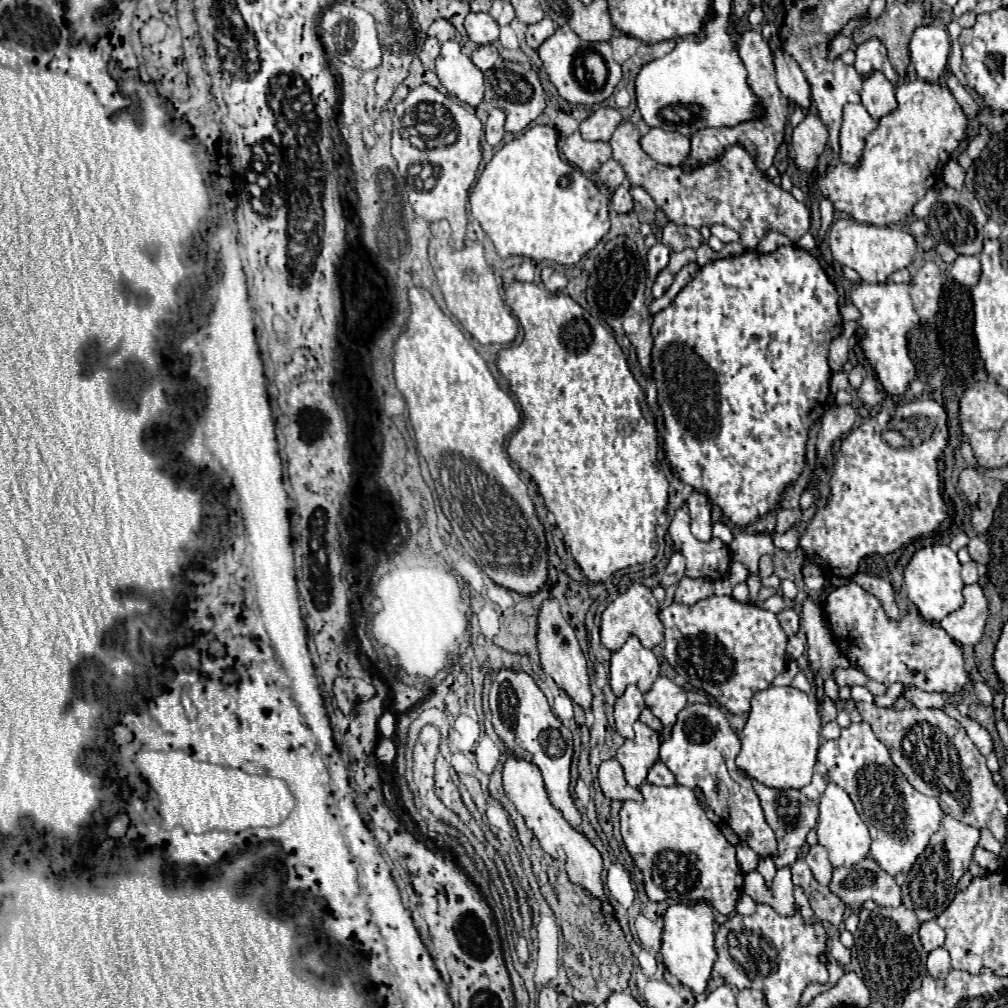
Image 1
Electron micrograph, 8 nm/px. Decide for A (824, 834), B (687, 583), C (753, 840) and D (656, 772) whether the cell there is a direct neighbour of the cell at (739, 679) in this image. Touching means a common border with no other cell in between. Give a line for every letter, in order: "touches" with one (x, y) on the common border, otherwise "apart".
A: apart
B: touches (694, 602)
C: touches (720, 706)
D: apart

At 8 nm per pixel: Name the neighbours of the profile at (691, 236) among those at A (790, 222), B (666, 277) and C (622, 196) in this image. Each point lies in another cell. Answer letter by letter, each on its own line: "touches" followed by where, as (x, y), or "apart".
A: touches (684, 224)
B: apart
C: apart

